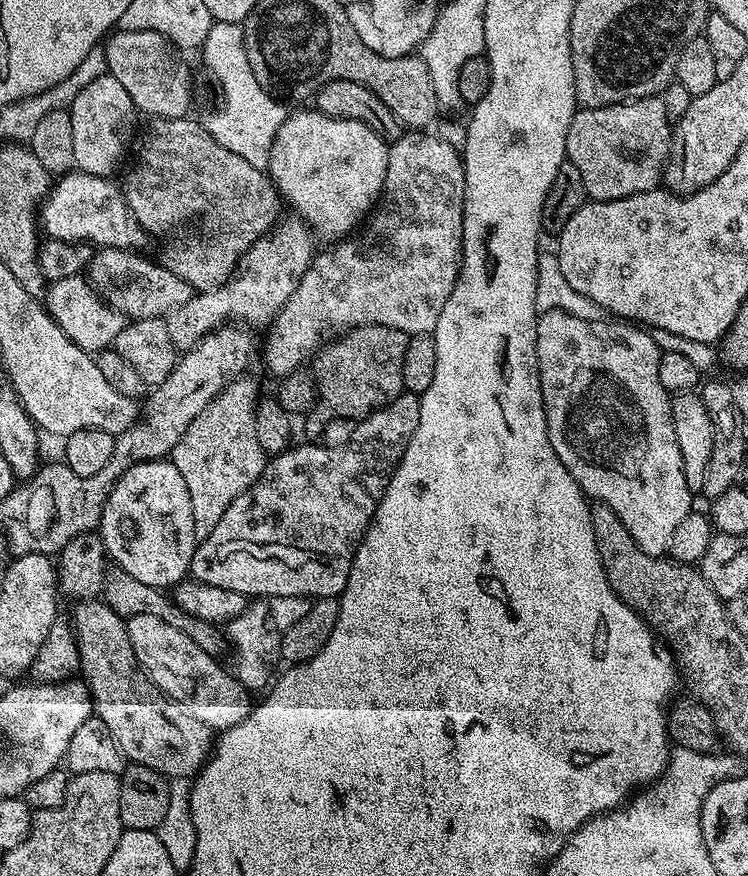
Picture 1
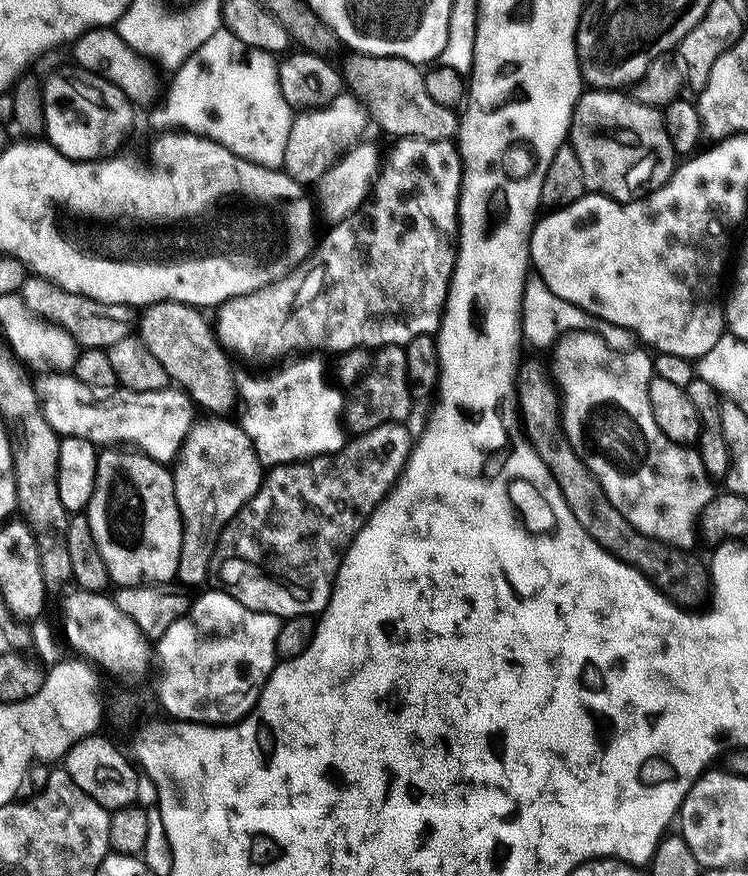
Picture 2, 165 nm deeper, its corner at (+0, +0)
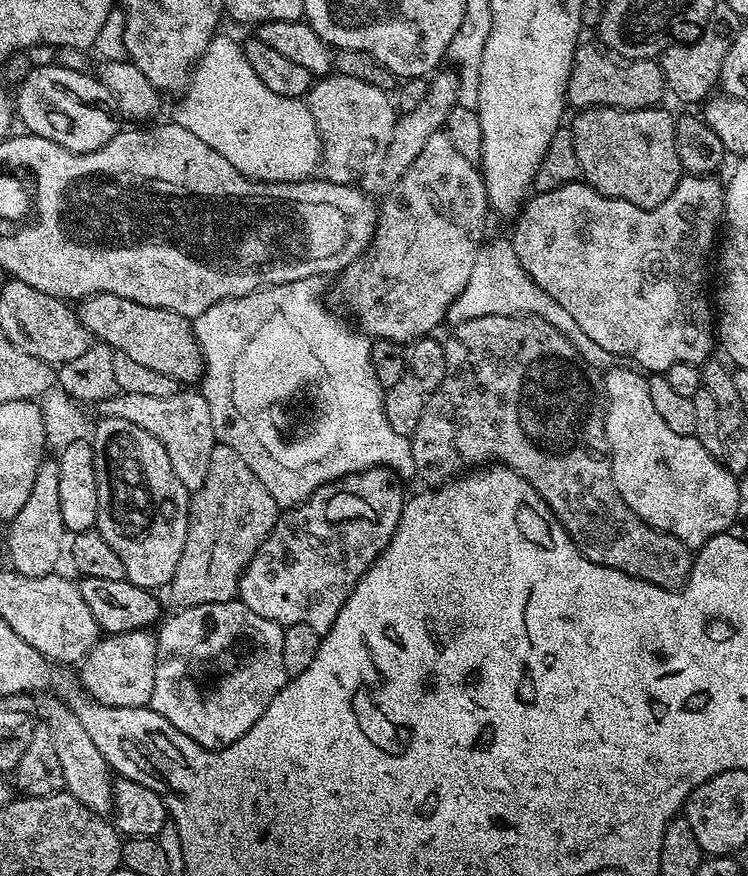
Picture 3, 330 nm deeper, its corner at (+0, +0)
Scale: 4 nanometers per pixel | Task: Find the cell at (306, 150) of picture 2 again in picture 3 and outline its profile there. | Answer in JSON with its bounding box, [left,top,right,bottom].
[306,74,398,184]

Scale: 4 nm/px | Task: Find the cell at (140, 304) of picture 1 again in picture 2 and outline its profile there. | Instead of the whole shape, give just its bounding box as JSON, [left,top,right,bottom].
[20,276,135,348]

